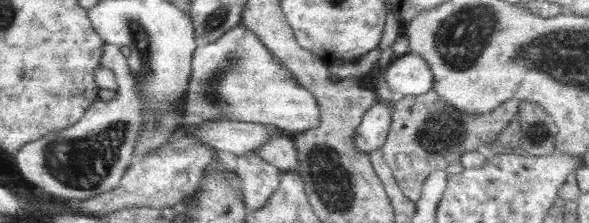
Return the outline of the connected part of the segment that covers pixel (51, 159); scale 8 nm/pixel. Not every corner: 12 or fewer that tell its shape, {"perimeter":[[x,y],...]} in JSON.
{"perimeter":[[103,47],[110,101],[24,144],[24,179],[54,199],[118,187],[143,128],[135,75]]}

